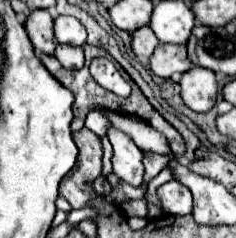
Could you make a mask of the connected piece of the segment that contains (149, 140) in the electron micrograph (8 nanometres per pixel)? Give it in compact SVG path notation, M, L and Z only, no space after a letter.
M95 106L95 110L99 110L115 128L123 130L125 134L129 134L133 138L133 142L147 152L157 152L157 154L169 154L171 156L171 148L165 140L165 136L161 136L157 130L153 130L149 124L145 122L137 122L131 120L129 116L121 116L121 114L113 114L101 106Z

